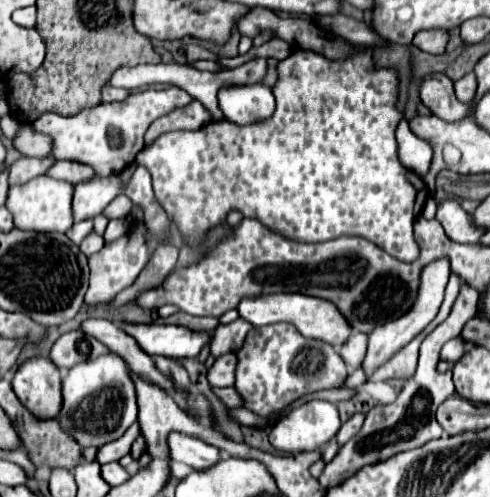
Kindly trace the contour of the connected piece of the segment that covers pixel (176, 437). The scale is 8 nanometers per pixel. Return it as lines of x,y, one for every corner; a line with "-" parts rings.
168,434
168,454
174,478
182,479
194,470
206,470
220,460
218,450
188,434

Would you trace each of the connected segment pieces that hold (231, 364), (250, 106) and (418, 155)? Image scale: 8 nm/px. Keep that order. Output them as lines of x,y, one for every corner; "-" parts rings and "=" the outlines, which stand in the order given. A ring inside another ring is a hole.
228,352
214,360
212,368
208,368
208,382
212,386
232,386
234,384
234,370
236,370
236,354
=
262,82
260,86
224,86
218,102
224,118
240,126
270,118
274,112
272,90
=
402,120
396,128
396,142
398,142
398,158
400,162
418,176
424,176
432,162
432,148
428,142
420,140

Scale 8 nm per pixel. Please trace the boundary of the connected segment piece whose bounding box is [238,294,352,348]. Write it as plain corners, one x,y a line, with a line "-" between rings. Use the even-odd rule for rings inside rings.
268,294
268,296
244,298
238,306
238,312
252,326
290,322
298,328
298,332
302,336
328,342
334,348
340,348
352,334
352,326
348,326
348,322
344,322
344,316
340,314
340,310
336,310
336,306
332,306
330,302
324,302
322,298
312,298
312,296
304,294

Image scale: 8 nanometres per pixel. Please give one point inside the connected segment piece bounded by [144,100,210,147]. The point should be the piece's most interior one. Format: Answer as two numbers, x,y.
194,116

